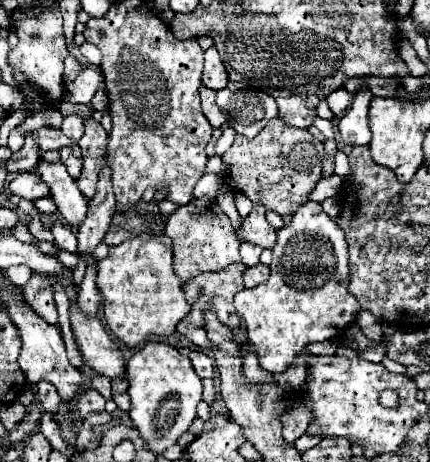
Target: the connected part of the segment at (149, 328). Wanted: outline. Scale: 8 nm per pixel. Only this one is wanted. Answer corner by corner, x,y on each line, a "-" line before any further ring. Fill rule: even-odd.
166,234
138,236
138,240
112,246
108,256
98,262
96,286
102,292
102,310
108,328
128,348
146,342
150,334
170,336
176,324
190,312
190,304
182,292
182,280
172,268
172,248

